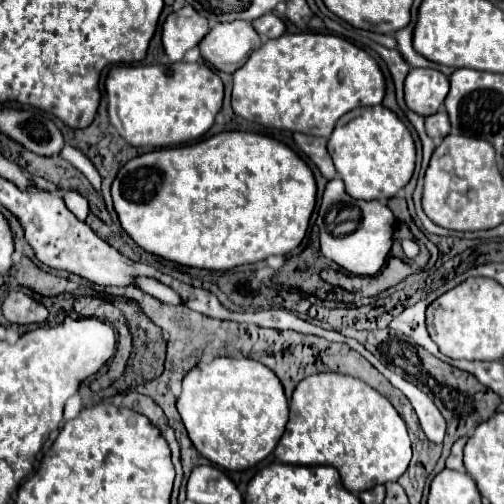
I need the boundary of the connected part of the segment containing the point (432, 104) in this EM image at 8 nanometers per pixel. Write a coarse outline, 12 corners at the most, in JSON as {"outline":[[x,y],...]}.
{"outline":[[411,68],[405,102],[421,116],[443,106],[449,78]]}

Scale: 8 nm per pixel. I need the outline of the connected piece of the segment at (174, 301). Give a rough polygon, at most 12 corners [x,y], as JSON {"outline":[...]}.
{"outline":[[147,276],[137,278],[137,288],[163,304],[183,304],[181,296]]}

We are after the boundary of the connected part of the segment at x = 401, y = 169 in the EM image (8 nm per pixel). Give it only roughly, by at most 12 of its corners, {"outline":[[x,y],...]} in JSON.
{"outline":[[385,106],[337,122],[329,154],[349,196],[393,198],[415,142]]}

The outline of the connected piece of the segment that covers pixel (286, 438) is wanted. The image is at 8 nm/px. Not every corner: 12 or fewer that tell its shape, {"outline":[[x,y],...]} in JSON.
{"outline":[[303,378],[275,458],[329,464],[359,494],[411,440],[363,380]]}

